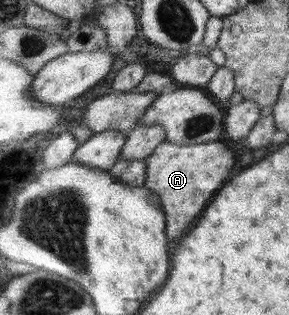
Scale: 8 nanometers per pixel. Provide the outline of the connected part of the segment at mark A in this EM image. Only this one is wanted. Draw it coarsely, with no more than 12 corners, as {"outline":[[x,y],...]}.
{"outline":[[158,143],[144,186],[169,241],[223,185],[231,143]]}

